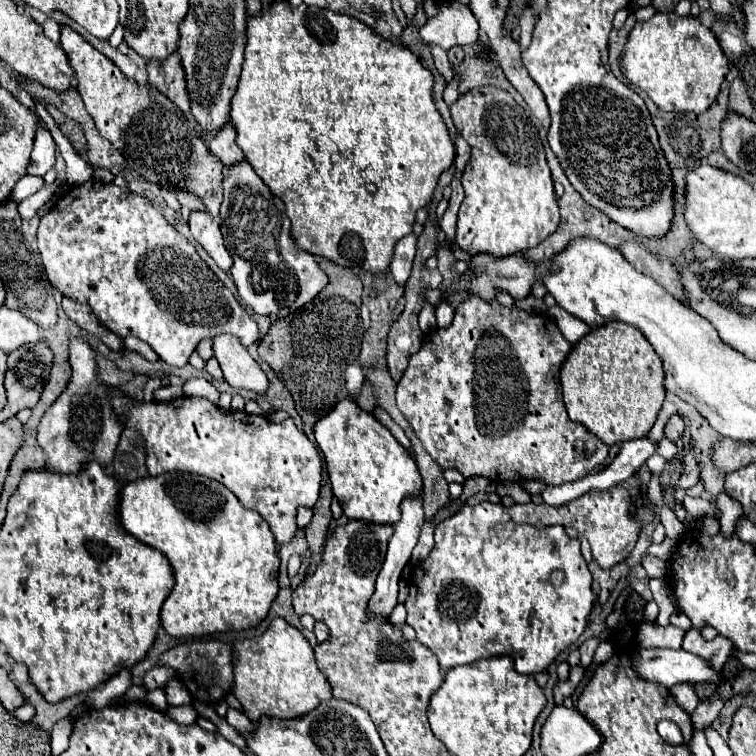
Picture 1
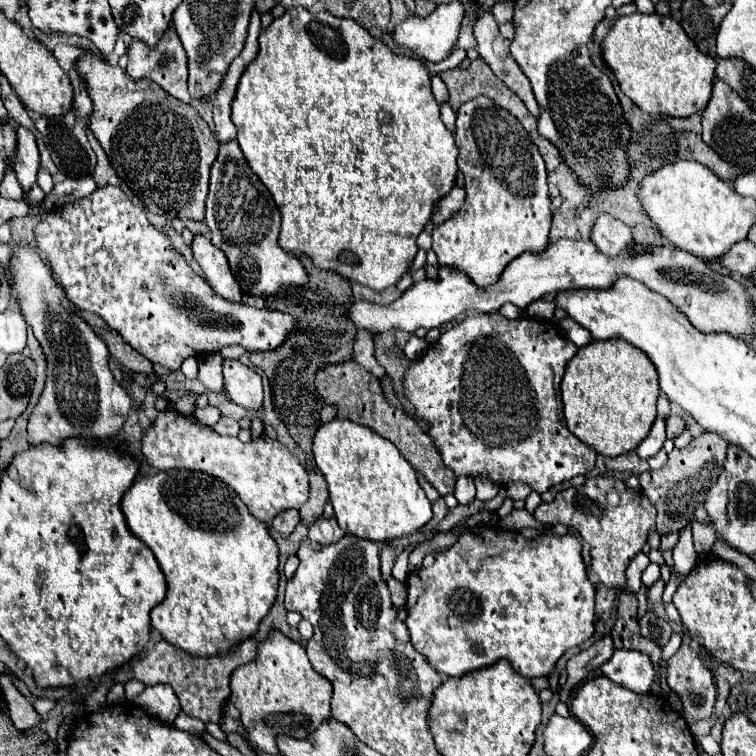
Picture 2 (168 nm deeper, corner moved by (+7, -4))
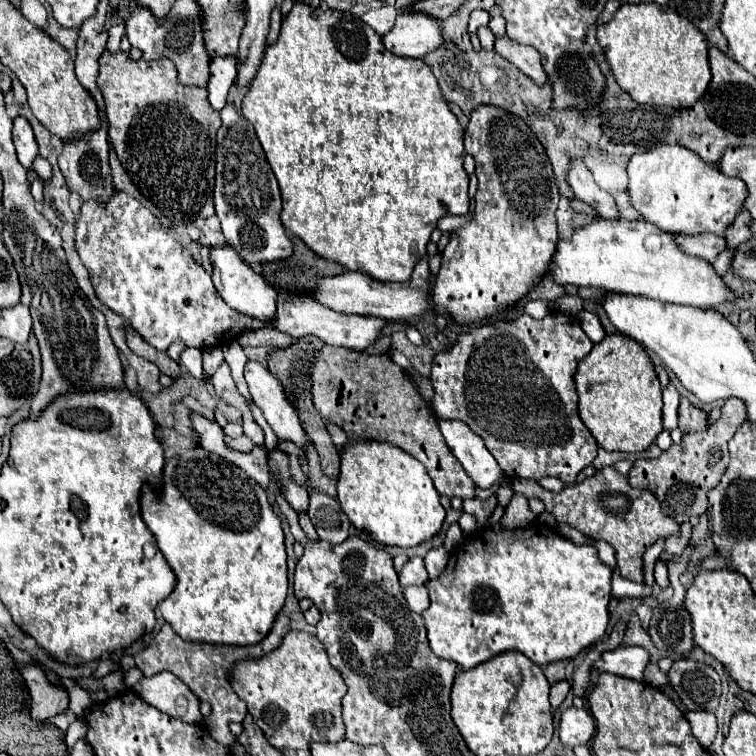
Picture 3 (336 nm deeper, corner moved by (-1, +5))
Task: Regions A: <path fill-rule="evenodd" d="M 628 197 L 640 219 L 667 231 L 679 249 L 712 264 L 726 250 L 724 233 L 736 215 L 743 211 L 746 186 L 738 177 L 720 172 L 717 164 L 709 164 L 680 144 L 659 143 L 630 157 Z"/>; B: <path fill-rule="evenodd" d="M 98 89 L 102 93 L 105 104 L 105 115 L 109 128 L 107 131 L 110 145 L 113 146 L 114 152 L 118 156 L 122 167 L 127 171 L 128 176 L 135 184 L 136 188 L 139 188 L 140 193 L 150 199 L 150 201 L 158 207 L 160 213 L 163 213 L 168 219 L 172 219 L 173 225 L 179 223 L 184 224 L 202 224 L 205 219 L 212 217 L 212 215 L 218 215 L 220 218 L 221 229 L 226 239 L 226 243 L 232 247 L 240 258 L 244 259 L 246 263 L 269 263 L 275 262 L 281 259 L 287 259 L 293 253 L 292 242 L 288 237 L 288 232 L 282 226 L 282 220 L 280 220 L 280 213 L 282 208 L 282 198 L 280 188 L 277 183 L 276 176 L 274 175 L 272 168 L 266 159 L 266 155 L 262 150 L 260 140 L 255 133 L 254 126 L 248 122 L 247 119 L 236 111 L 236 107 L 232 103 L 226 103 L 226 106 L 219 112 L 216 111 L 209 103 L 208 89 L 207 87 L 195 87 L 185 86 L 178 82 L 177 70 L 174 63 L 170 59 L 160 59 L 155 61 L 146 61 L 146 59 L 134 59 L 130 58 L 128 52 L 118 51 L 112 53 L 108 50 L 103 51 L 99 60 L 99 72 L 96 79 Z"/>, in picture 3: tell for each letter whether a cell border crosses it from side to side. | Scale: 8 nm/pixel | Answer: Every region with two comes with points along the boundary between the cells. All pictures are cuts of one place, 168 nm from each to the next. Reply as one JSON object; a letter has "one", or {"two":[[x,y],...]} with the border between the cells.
{"A":{"two":[[670,233],[672,231],[685,234],[710,232],[722,236]]},"B":{"two":[[219,112],[220,123],[215,130],[214,186],[212,188],[212,202],[215,213]]}}

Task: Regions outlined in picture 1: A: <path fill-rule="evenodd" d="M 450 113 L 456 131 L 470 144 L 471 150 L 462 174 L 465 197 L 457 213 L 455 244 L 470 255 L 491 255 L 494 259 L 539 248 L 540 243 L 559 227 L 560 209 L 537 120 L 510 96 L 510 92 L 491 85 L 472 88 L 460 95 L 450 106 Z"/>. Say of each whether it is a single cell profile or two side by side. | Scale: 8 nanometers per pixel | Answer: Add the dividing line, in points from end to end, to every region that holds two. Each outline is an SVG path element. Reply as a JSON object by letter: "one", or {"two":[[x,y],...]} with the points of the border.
{"A":"one"}

